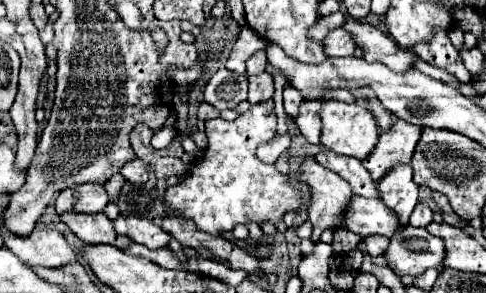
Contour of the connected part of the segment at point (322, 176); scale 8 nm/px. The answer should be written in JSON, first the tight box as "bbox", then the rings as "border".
{"bbox":[293,157,353,243],"border":[[[305,157],[293,177],[309,187],[309,221],[313,225],[311,240],[316,243],[325,229],[339,227],[343,223],[343,207],[349,203],[353,191],[347,187],[347,181],[327,171],[315,161],[315,157]]]}

